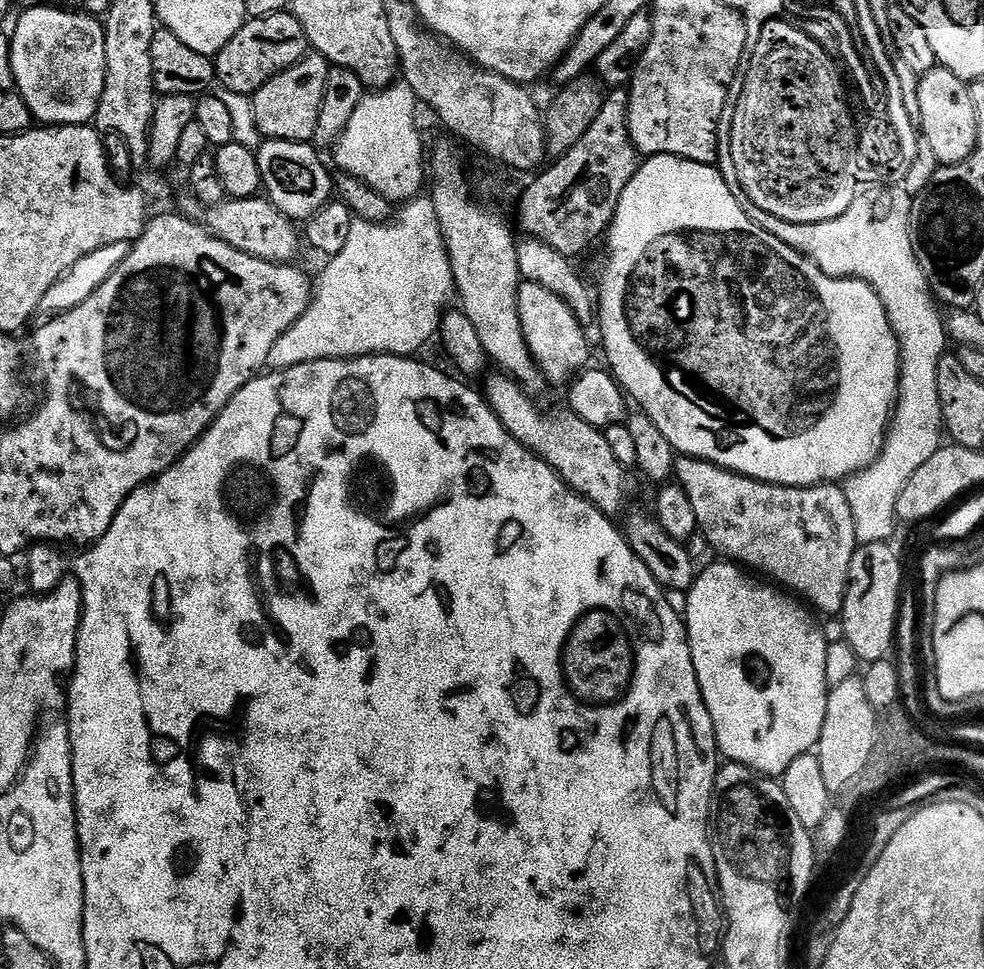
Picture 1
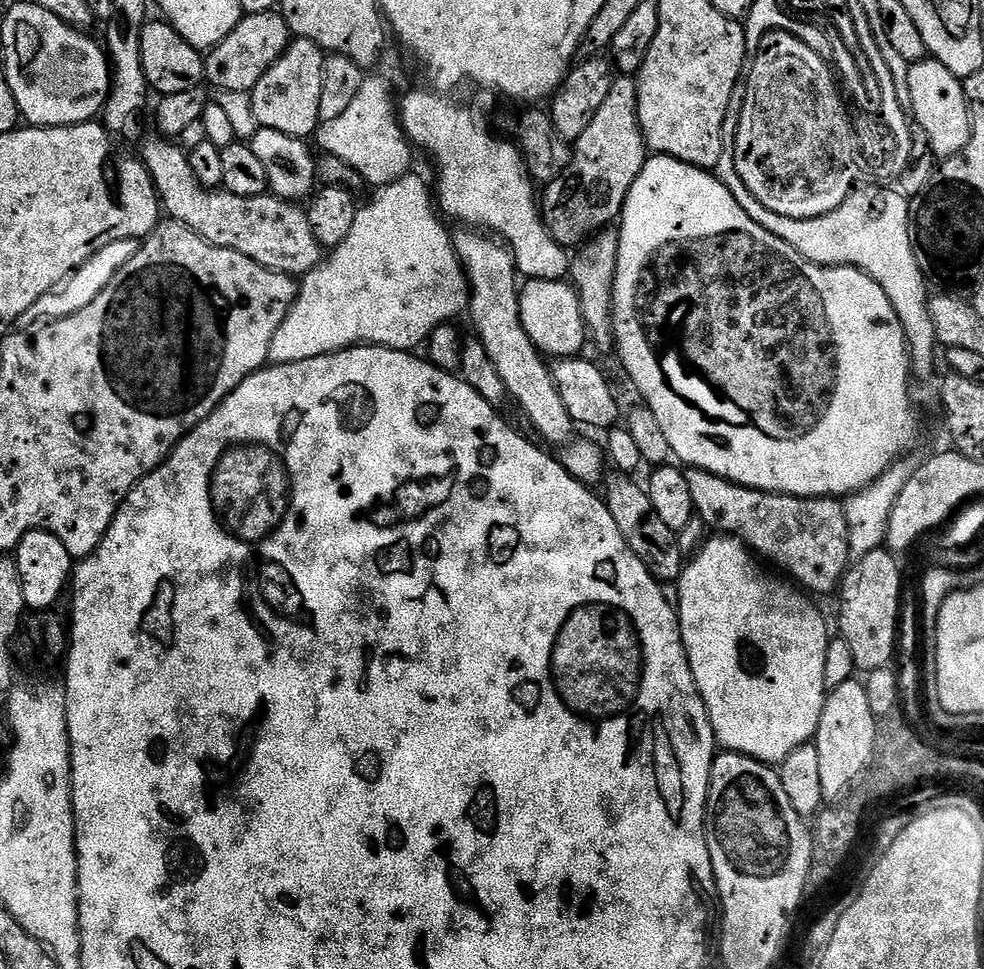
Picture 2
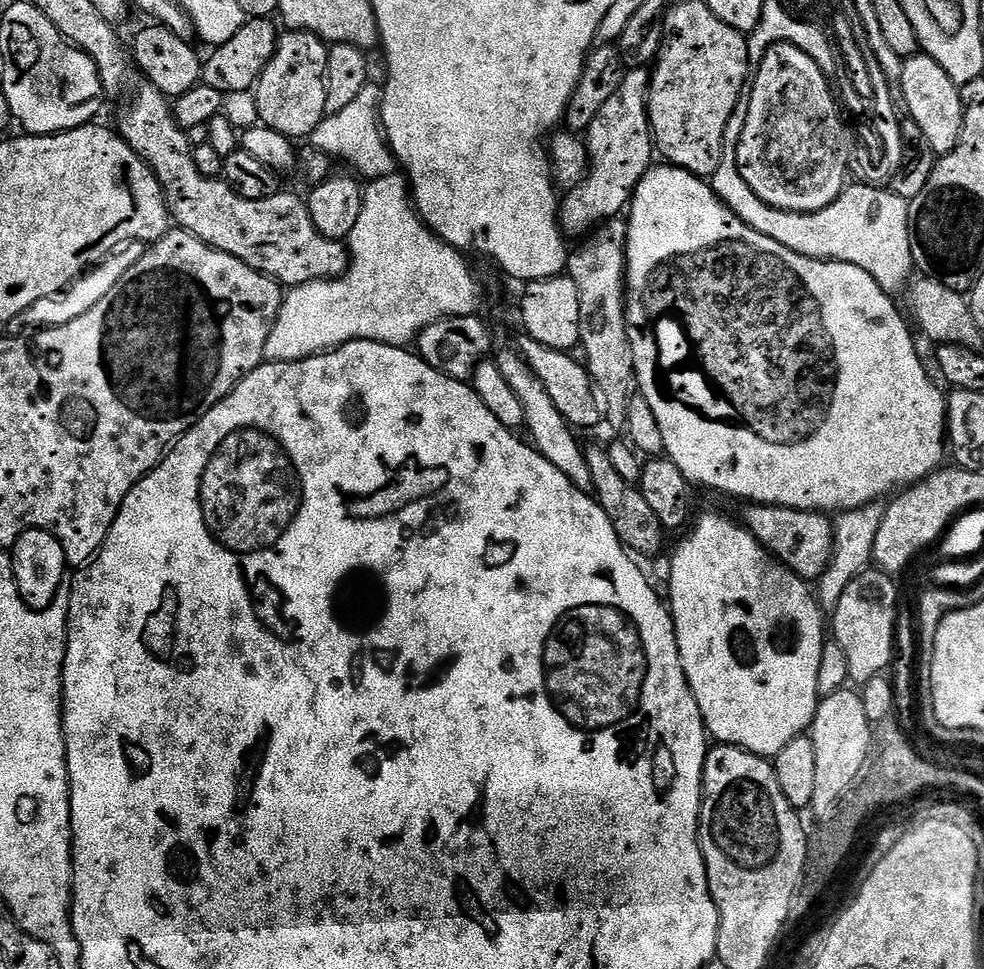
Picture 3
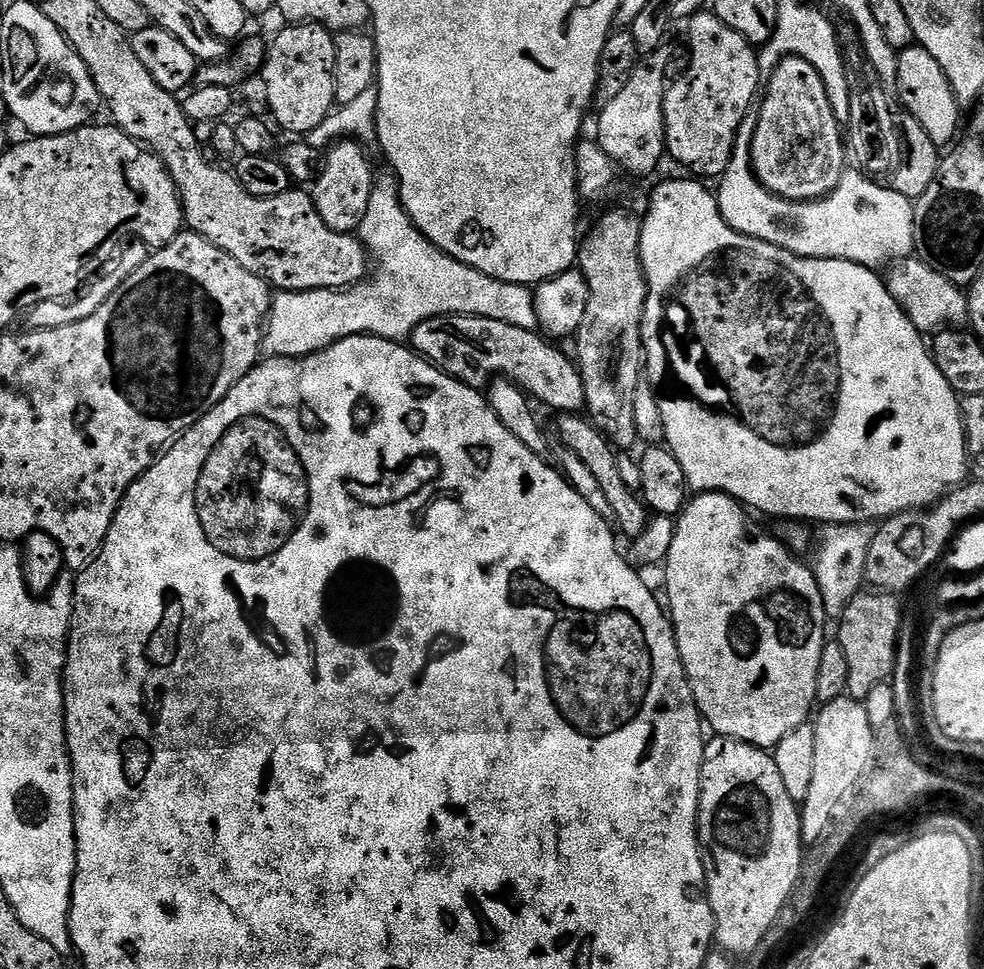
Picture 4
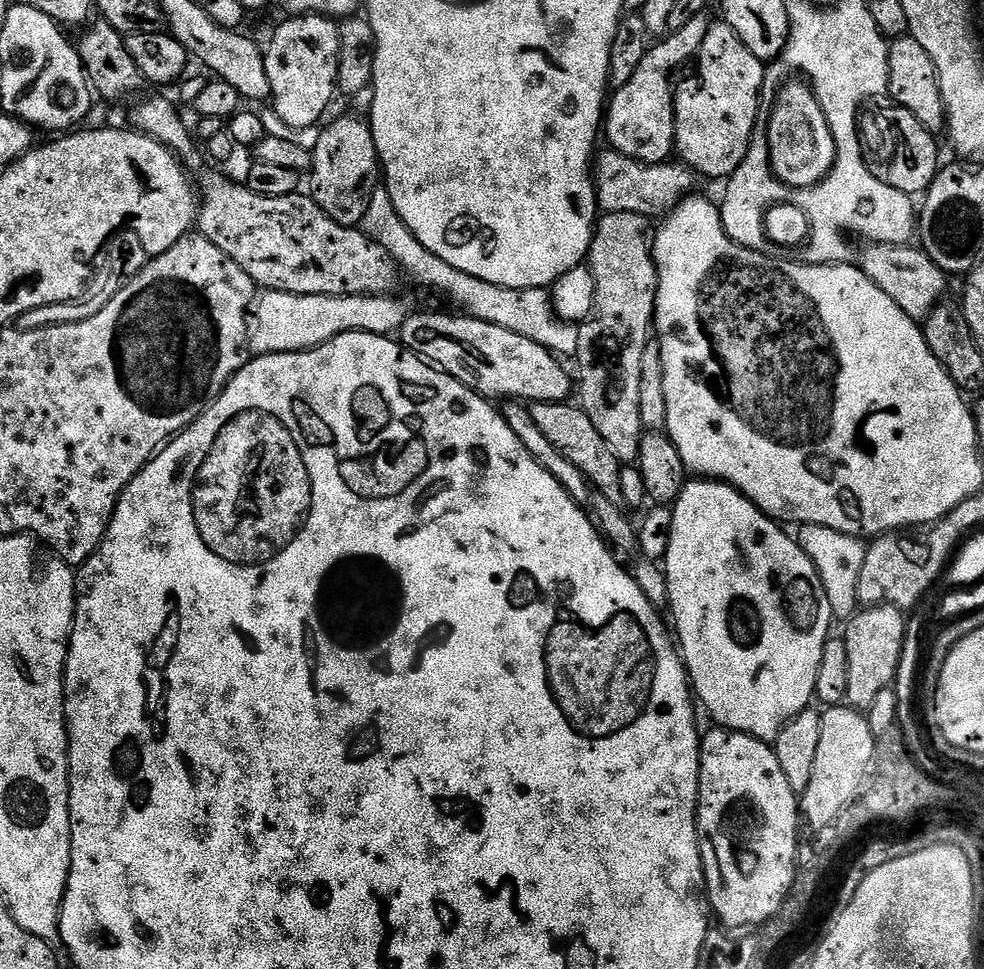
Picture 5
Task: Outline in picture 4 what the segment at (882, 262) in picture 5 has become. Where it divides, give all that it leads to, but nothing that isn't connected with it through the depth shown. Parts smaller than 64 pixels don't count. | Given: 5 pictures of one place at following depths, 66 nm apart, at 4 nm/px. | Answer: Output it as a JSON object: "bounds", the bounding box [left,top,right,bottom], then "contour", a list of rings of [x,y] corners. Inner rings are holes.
{"bounds":[886,258,968,334],"contour":[[[915,258],[897,260],[887,269],[886,283],[888,293],[898,302],[898,306],[914,322],[914,326],[922,334],[935,334],[942,328],[964,326],[968,319],[968,292],[950,278],[938,274],[938,270],[930,270],[926,262]]]}

